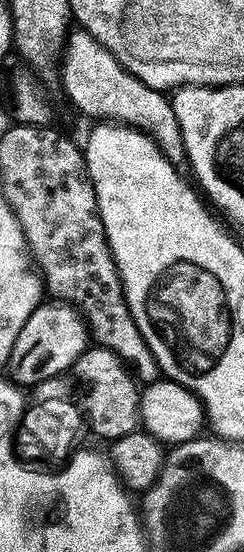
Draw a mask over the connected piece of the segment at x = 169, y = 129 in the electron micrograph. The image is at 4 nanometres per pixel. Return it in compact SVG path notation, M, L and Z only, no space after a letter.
M84 30L70 31L59 61L61 88L70 102L85 116L94 116L97 122L127 124L145 132L159 146L161 155L178 166L186 163L183 138L179 134L179 122L170 100L164 91L144 84L132 76L121 63Z

